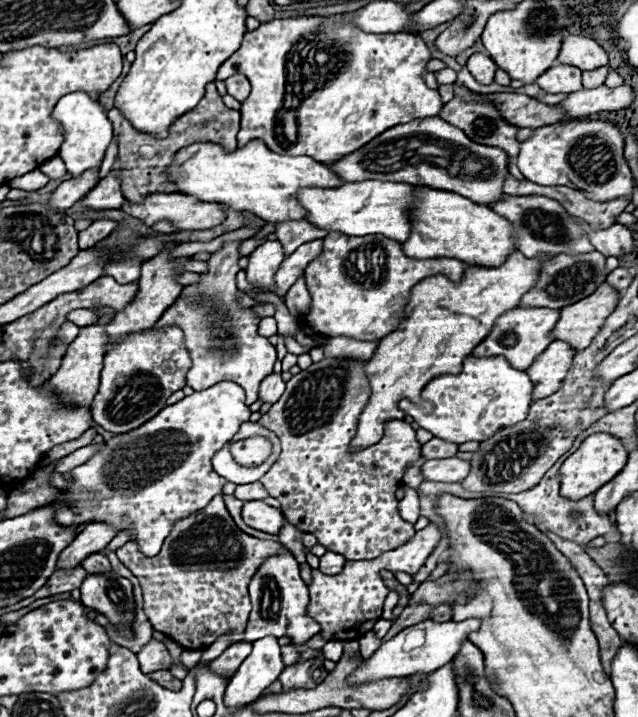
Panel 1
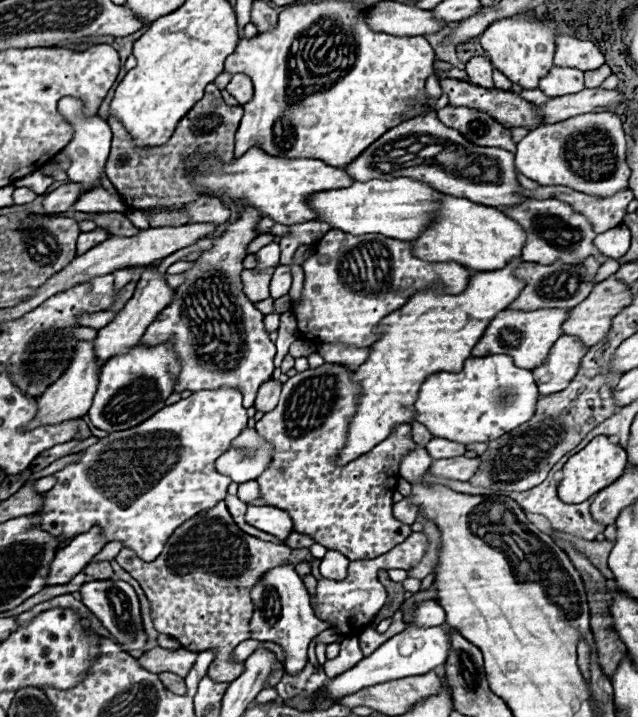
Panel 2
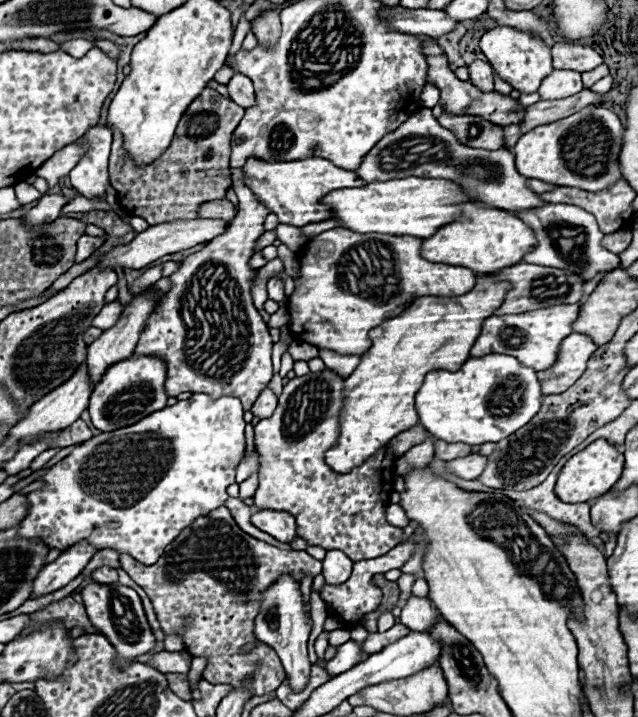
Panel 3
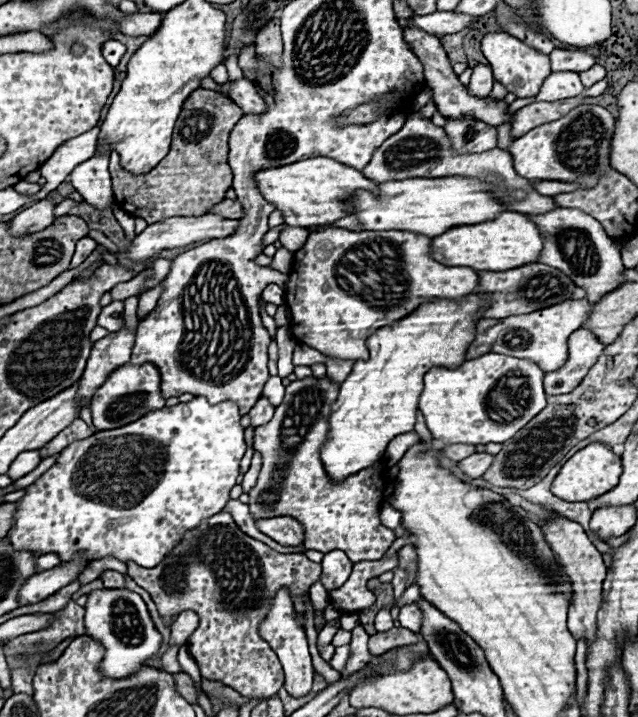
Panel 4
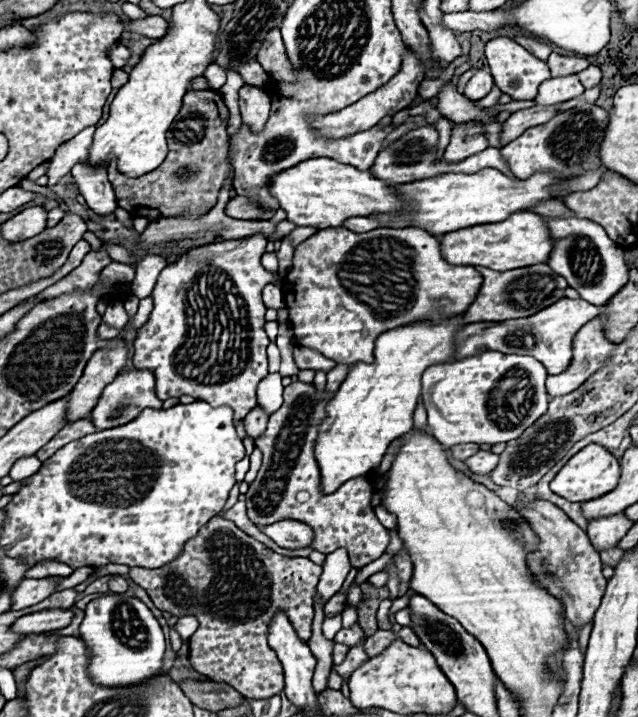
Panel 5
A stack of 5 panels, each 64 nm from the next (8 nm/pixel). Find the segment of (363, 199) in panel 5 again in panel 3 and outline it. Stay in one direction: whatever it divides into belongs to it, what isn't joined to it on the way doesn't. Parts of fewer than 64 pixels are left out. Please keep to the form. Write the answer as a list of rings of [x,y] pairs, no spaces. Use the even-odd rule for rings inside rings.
[[[252,156],[250,160],[246,160],[242,172],[244,172],[244,184],[254,192],[254,196],[258,196],[258,200],[266,204],[266,208],[272,214],[278,216],[280,224],[290,224],[290,226],[306,226],[312,222],[328,220],[332,214],[324,204],[320,204],[320,200],[330,190],[366,184],[352,170],[338,168],[326,158],[268,162],[268,160],[258,160]]]

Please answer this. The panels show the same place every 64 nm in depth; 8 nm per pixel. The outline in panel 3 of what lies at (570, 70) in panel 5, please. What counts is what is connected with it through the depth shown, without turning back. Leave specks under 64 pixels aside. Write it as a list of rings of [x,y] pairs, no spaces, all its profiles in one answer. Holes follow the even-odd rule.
[[[566,40],[556,42],[552,46],[552,56],[554,56],[554,68],[566,68],[576,72],[588,72],[590,68],[602,64],[602,56],[592,46]]]

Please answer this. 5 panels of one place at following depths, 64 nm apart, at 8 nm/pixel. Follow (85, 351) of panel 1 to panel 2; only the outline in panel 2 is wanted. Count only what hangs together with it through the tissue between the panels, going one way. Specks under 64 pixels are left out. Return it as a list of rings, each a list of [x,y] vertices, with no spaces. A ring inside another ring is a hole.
[[[80,340],[66,368],[66,374],[62,374],[54,384],[50,384],[50,388],[46,388],[46,392],[40,396],[38,400],[40,410],[28,426],[34,428],[40,424],[58,424],[62,420],[84,416],[90,410],[90,400],[94,398],[94,392],[98,388],[98,372],[100,370],[98,370],[98,360],[94,354],[94,340]]]

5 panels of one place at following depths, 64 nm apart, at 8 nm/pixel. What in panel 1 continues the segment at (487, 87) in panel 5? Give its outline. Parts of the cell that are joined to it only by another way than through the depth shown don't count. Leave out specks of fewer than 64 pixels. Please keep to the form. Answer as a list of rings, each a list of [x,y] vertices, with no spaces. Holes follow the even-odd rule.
[[[476,52],[468,58],[466,62],[468,70],[472,72],[472,76],[480,82],[480,84],[490,84],[494,80],[494,72],[498,70],[498,66],[494,64],[494,60],[482,52]]]

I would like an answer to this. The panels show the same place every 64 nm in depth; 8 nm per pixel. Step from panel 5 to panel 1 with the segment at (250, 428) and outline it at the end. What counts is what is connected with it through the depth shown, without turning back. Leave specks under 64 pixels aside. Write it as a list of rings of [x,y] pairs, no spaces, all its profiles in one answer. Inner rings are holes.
[[[272,372],[260,384],[260,400],[274,404],[274,400],[278,400],[282,396],[284,388],[286,388],[286,382],[282,380],[282,376],[278,372]]]

